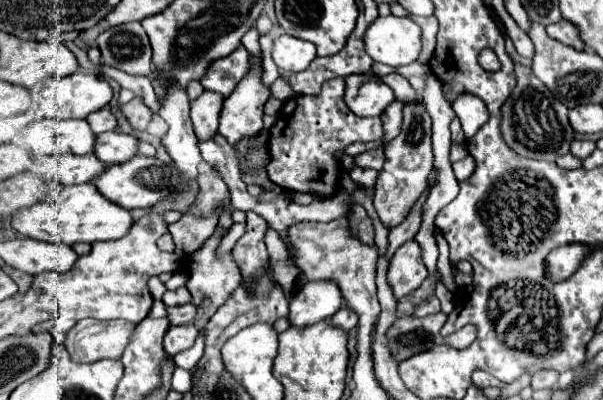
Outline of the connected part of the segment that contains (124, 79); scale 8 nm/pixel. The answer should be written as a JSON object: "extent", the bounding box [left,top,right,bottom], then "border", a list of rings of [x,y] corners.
{"extent":[98,64,158,114],"border":[[[100,64],[98,70],[100,70],[102,76],[114,78],[116,82],[120,82],[122,88],[128,88],[136,96],[140,96],[142,100],[148,100],[148,106],[152,108],[152,112],[154,114],[158,112],[158,102],[154,100],[154,88],[152,88],[152,84],[150,84],[150,80],[146,76],[132,76],[132,74],[126,74],[122,70],[116,70],[112,66],[106,66],[106,64]]]}

